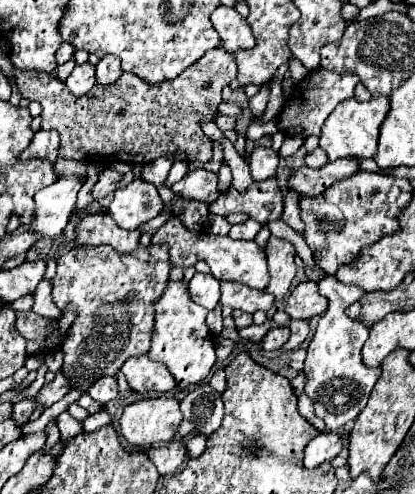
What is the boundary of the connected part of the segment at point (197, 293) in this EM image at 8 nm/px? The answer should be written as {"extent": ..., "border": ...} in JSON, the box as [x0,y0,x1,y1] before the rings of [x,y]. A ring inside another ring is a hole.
{"extent":[188,273,220,309],"border":[[[196,273],[188,283],[190,299],[204,309],[214,309],[220,301],[220,281],[214,279],[210,273]]]}

